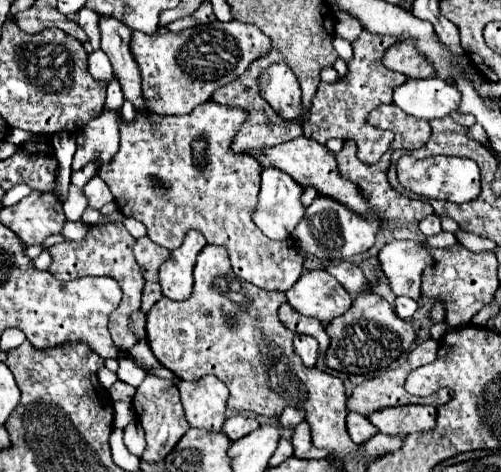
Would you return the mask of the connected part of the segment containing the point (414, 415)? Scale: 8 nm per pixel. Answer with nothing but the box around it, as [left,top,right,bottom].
[368,405,438,437]

